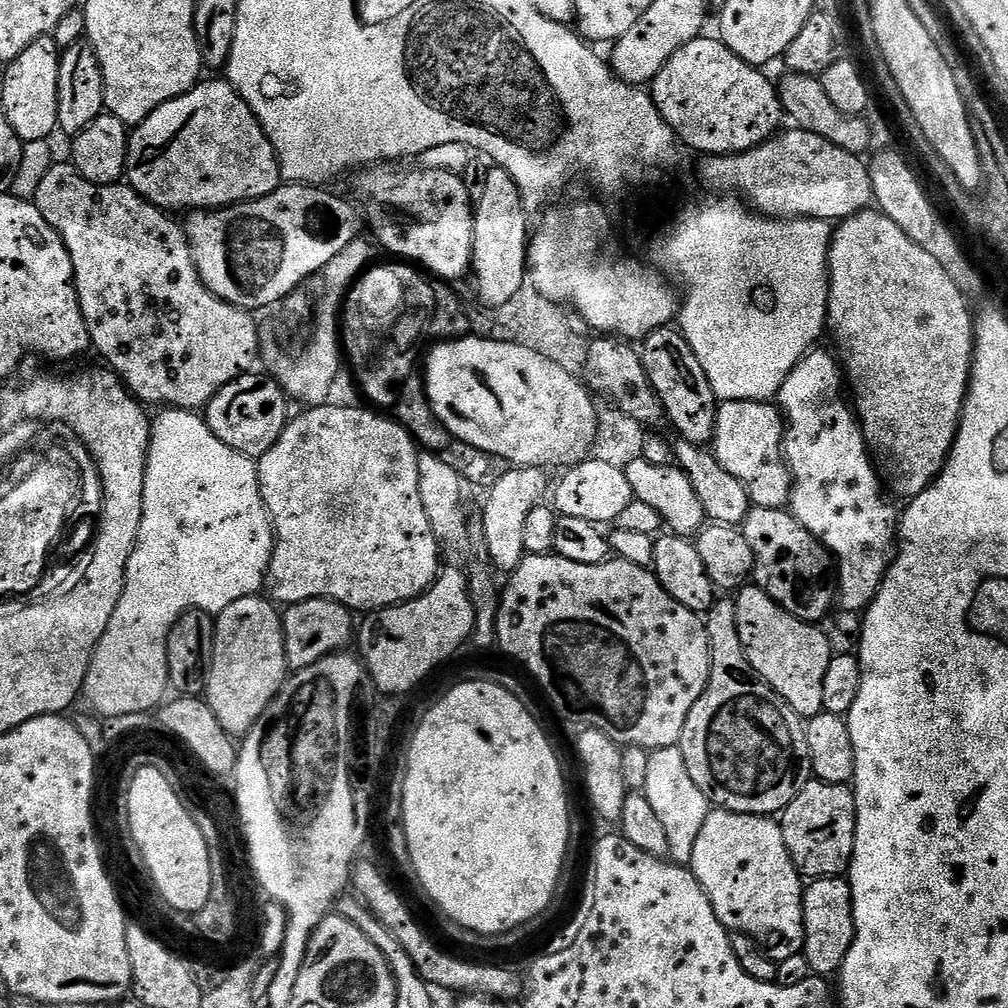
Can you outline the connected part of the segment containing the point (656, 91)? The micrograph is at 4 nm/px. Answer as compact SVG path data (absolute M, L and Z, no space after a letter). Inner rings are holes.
M701 38L682 46L682 50L678 50L674 58L662 66L662 70L650 81L650 95L683 147L685 144L696 152L708 152L704 154L709 157L730 156L749 152L781 131L780 93L777 85L773 81L771 84L760 72L763 71L759 67L742 62L742 58L738 58L738 54L734 54L723 40Z

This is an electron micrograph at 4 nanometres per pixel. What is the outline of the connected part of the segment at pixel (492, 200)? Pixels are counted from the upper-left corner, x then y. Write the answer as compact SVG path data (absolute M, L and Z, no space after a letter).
M496 166L489 167L488 177L486 178L486 191L483 192L482 198L478 201L475 201L474 211L476 217L474 218L474 250L472 251L472 272L474 277L476 276L476 292L480 295L480 300L484 304L489 304L492 307L492 310L500 309L504 303L508 302L510 298L514 297L514 294L517 294L520 287L516 285L516 279L519 276L524 276L528 270L528 245L530 243L530 228L528 232L528 212L524 209L524 204L526 205L525 196L520 193L518 186L514 182L511 171L506 167L496 168Z

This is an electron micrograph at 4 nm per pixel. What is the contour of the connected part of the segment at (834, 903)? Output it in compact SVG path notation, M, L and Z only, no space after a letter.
M822 876L813 879L804 889L804 950L809 969L821 978L837 975L856 940L852 885L839 876Z

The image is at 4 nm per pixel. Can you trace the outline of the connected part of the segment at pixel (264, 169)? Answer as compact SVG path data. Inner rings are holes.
M227 79L206 80L197 83L186 94L158 106L154 114L131 129L128 137L127 183L139 196L161 210L176 213L183 208L231 208L233 204L242 204L246 200L261 200L282 183L274 146L266 138L250 106L232 89Z

